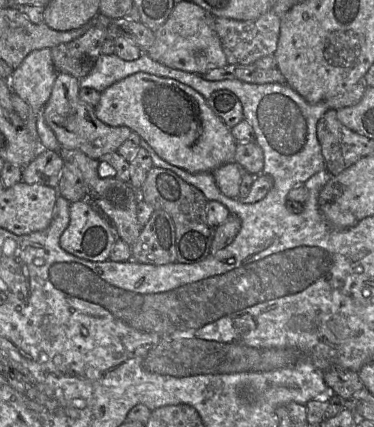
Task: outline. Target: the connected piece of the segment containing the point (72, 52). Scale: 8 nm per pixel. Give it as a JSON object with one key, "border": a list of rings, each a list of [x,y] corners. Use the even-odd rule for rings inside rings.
{"border":[[[91,26],[80,37],[52,47],[56,71],[70,74],[78,80],[87,76],[102,54],[102,44],[107,38],[106,28]]]}

